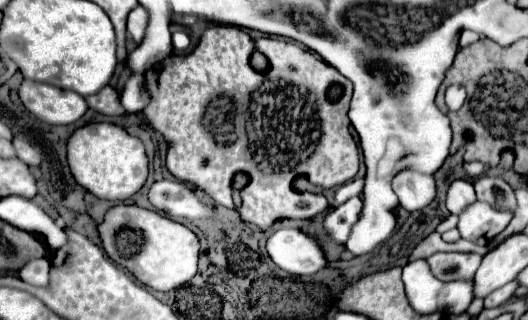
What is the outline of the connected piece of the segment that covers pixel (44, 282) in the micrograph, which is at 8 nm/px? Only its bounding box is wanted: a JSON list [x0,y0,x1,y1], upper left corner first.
[18,258,50,286]

